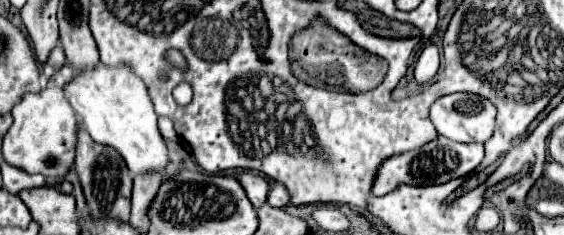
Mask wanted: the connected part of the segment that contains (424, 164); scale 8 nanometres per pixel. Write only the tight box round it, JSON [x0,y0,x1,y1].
[370,136,484,196]

